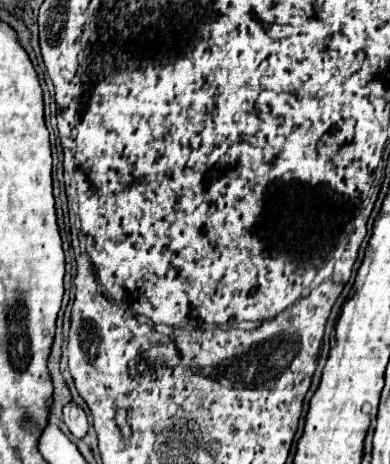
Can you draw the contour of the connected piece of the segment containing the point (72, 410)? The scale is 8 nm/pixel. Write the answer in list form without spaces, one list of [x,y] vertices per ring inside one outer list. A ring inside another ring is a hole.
[[[68,402],[64,406],[64,422],[76,438],[82,438],[88,432],[88,418],[76,402]]]

